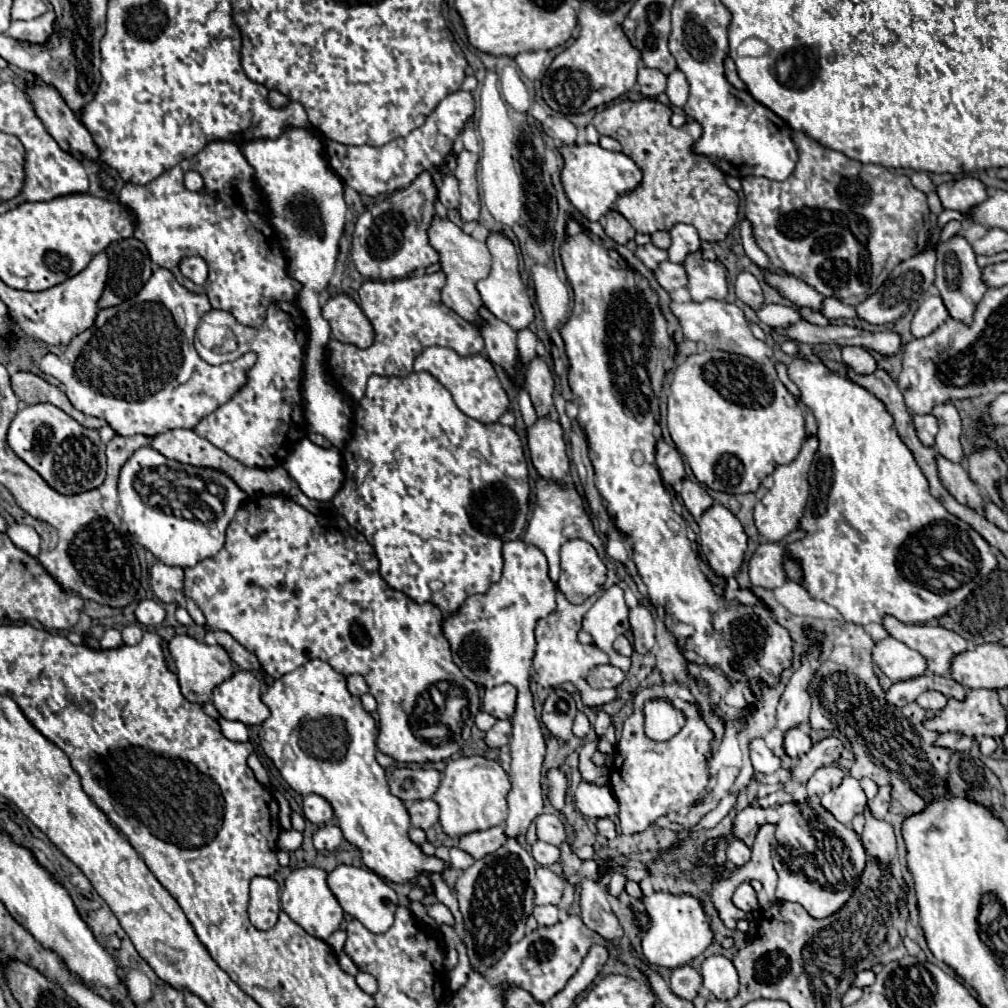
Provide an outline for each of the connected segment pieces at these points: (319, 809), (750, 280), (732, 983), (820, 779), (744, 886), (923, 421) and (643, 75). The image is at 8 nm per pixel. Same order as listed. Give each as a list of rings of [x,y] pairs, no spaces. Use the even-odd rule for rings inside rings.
[[[305,795],[305,799],[303,799],[303,813],[315,825],[329,823],[335,817],[331,803],[327,799],[319,797],[319,795]]]
[[[739,273],[735,281],[735,293],[737,297],[747,303],[751,309],[761,309],[763,307],[763,293],[759,281],[751,273]]]
[[[713,955],[703,961],[701,977],[703,977],[703,987],[709,989],[711,995],[719,1001],[729,1001],[739,991],[735,967],[729,959],[721,955]]]
[[[835,765],[819,767],[819,769],[811,775],[811,779],[807,781],[807,789],[809,789],[811,795],[823,795],[825,791],[837,787],[837,785],[841,783],[843,775],[845,775],[845,773],[843,773],[839,767],[835,767]]]
[[[741,883],[735,893],[733,893],[733,903],[735,907],[739,907],[741,911],[755,911],[759,909],[759,903],[757,903],[757,893],[755,889],[751,887],[751,883]]]
[[[913,415],[913,425],[919,441],[931,447],[937,435],[937,419],[933,415]]]
[[[641,67],[639,75],[637,75],[637,85],[639,85],[639,91],[643,97],[657,97],[665,91],[667,77],[657,69]]]

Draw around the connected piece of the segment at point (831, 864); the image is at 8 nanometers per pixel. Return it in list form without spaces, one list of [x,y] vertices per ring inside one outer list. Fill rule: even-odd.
[[[809,799],[803,803],[805,805],[789,801],[769,809],[747,807],[737,815],[733,835],[743,839],[745,845],[753,845],[761,825],[776,825],[772,851],[774,869],[778,874],[776,899],[781,902],[799,903],[807,909],[809,915],[823,919],[841,909],[845,901],[851,897],[863,873],[867,855],[865,851],[861,851],[861,845],[853,845],[853,863],[851,859],[845,859],[847,853],[839,843],[833,843],[833,839],[859,839],[859,835],[851,827],[837,823],[837,819],[833,819],[833,815],[829,815],[829,811],[821,807],[819,799]],[[778,840],[779,856],[776,851]]]

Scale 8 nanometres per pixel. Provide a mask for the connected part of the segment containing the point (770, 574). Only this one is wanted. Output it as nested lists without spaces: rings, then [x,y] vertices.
[[[797,530],[783,538],[781,543],[761,543],[749,559],[749,577],[753,585],[775,589],[787,581],[783,569],[783,545],[803,539],[805,532]]]

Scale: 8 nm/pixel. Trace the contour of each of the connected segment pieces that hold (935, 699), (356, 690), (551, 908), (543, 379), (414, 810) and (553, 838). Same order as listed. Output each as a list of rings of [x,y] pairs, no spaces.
[[[925,691],[925,693],[921,693],[915,701],[917,701],[917,705],[919,705],[919,707],[923,707],[923,709],[939,711],[939,709],[943,709],[943,707],[945,707],[947,697],[945,697],[945,695],[941,695],[939,691]]]
[[[349,675],[347,677],[347,689],[351,695],[363,695],[369,691],[365,679],[361,679],[361,675]]]
[[[543,905],[533,909],[533,917],[539,925],[555,925],[559,921],[559,909],[555,905]]]
[[[539,355],[535,359],[531,359],[531,363],[529,363],[527,391],[531,395],[531,401],[533,401],[533,407],[535,407],[537,415],[539,417],[549,415],[549,411],[553,407],[553,399],[551,399],[553,375],[551,375],[551,369],[545,363],[545,359],[539,357]]]
[[[433,799],[407,803],[407,813],[411,817],[411,825],[419,827],[423,831],[433,827],[437,823],[437,819],[439,819],[439,807],[437,807],[437,803]]]
[[[543,813],[537,817],[537,837],[545,843],[551,843],[551,845],[561,845],[565,843],[567,839],[567,833],[565,833],[565,823],[561,821],[561,817],[557,815],[549,815],[549,813]]]

